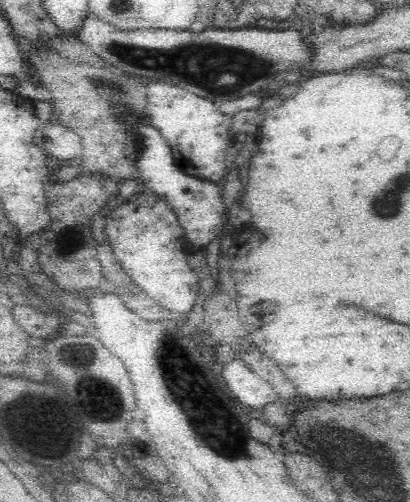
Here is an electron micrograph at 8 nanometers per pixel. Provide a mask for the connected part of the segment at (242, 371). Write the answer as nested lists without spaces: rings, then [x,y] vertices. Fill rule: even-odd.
[[[234,356],[232,362],[222,370],[222,376],[233,396],[236,396],[246,408],[266,408],[268,404],[278,402],[274,388],[252,372],[242,358]]]

